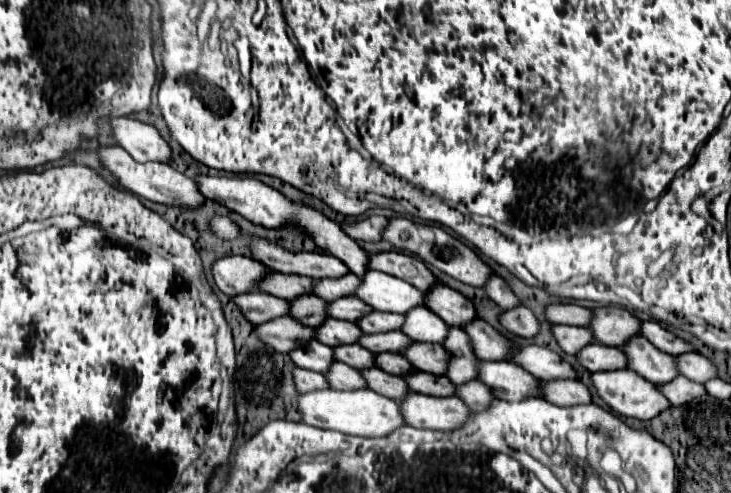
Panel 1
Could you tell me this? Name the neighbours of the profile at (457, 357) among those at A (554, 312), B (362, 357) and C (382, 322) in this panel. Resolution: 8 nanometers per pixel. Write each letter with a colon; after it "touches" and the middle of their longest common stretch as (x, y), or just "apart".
A: apart
B: apart
C: apart

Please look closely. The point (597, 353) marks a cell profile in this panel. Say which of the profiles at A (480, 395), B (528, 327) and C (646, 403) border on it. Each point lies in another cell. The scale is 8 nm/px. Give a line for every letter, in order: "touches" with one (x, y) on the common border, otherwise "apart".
A: apart
B: apart
C: touches (608, 369)

